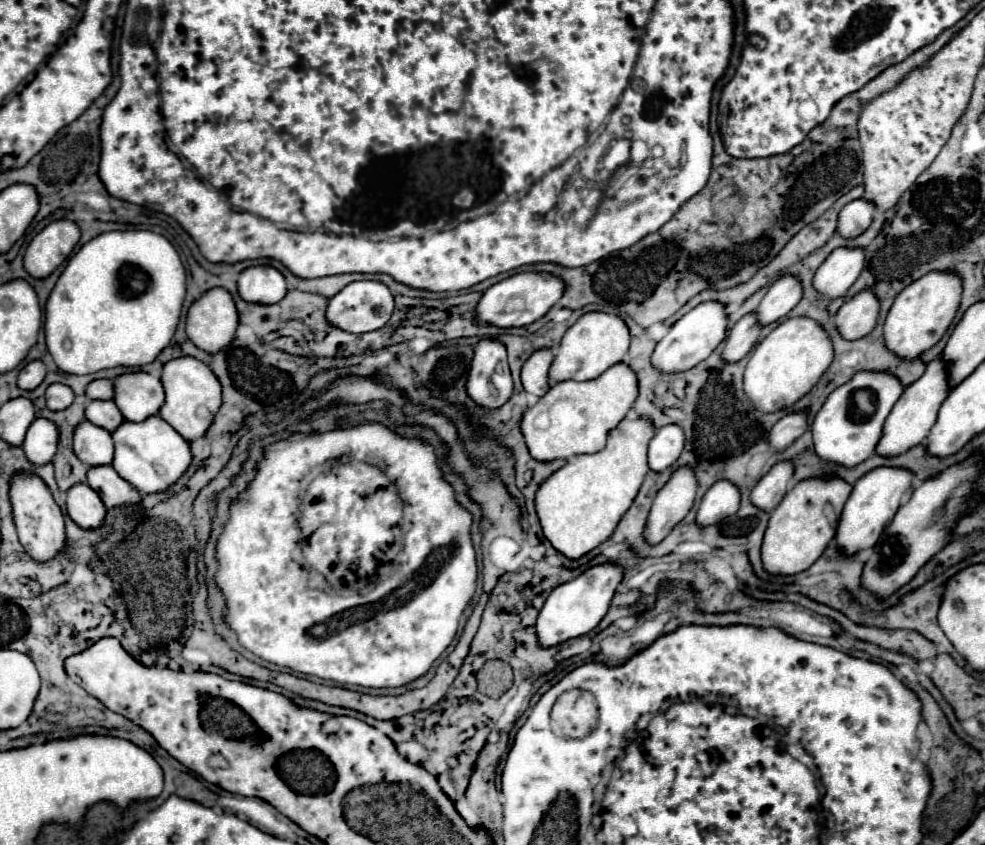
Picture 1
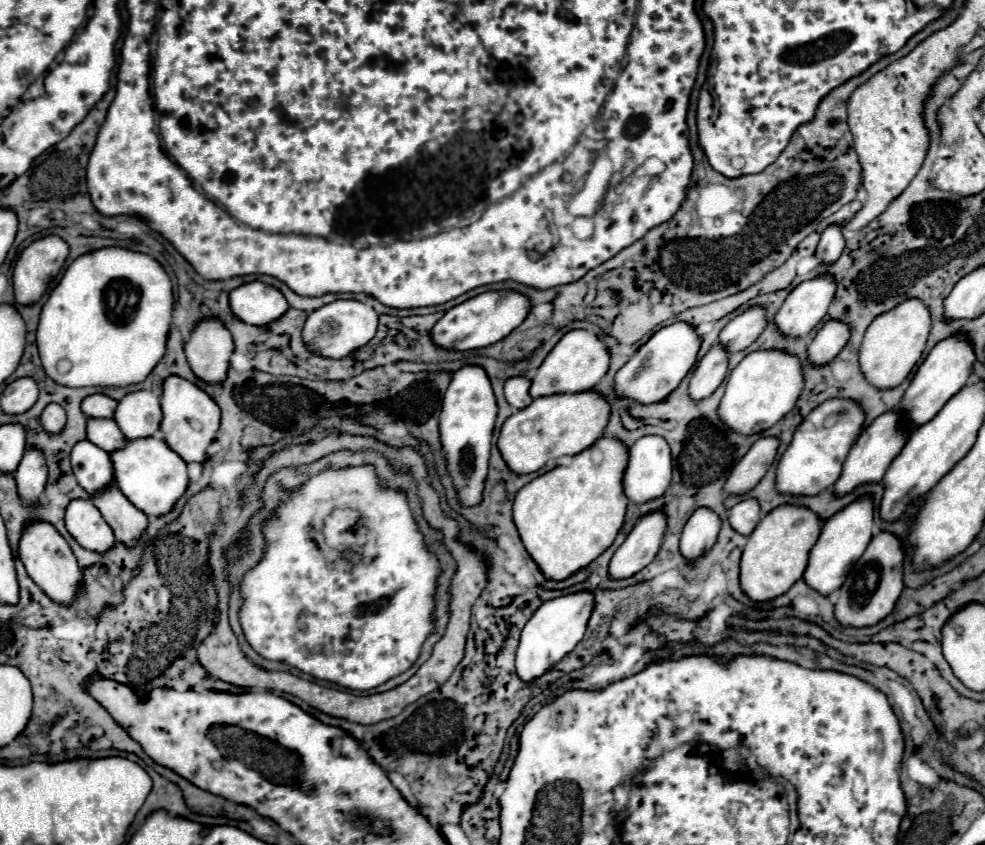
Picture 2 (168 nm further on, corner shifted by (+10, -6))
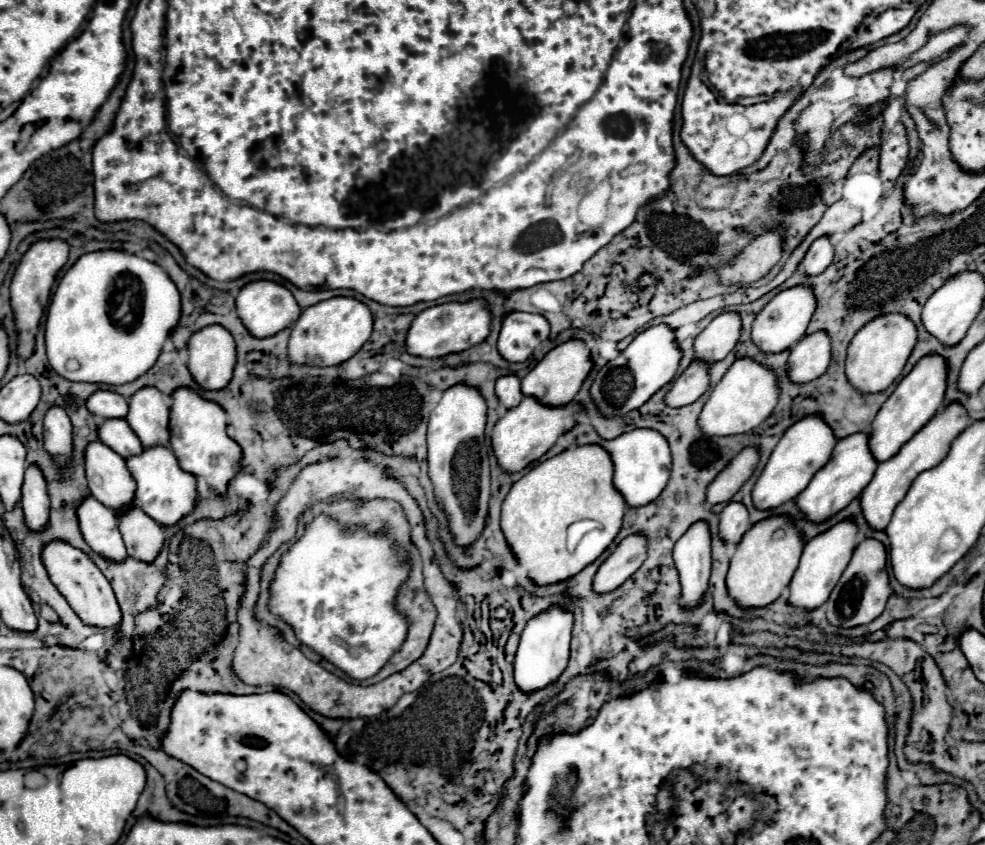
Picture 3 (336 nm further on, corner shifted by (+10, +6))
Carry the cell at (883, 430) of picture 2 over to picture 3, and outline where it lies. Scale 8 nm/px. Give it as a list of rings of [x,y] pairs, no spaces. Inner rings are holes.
[[[860,432],[856,436],[848,436],[844,440],[838,440],[832,458],[824,468],[820,468],[810,484],[796,496],[796,506],[804,514],[806,520],[820,524],[832,516],[836,516],[840,510],[844,510],[854,498],[860,496],[860,492],[868,486],[876,472],[876,460],[872,460],[872,454],[868,452],[868,434]]]

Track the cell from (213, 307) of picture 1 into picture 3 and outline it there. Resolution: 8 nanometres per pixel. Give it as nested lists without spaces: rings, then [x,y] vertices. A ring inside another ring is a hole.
[[[218,324],[202,328],[188,340],[188,370],[204,390],[222,390],[232,380],[236,346],[232,334]]]

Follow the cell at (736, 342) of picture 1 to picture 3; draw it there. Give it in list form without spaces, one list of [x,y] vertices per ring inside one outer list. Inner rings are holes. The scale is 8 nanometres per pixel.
[[[692,362],[684,374],[672,384],[664,402],[670,408],[682,408],[696,402],[708,388],[708,364]]]

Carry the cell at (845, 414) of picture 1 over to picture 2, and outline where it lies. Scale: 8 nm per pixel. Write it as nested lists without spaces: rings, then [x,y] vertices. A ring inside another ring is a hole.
[[[848,398],[826,400],[814,408],[796,428],[788,450],[780,458],[776,472],[778,492],[814,496],[826,488],[832,488],[832,484],[836,484],[836,476],[840,476],[844,456],[848,456],[848,448],[852,448],[860,436],[860,428],[864,428],[864,412],[860,412],[860,408],[856,408],[856,404]]]

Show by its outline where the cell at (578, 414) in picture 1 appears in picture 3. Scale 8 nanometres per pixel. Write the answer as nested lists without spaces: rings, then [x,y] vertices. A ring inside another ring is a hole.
[[[524,398],[516,408],[508,410],[492,430],[492,450],[500,468],[504,472],[520,472],[528,464],[536,462],[556,444],[556,438],[560,434],[568,432],[576,424],[574,414],[578,408],[580,408],[578,404],[564,408],[548,408],[532,398]]]

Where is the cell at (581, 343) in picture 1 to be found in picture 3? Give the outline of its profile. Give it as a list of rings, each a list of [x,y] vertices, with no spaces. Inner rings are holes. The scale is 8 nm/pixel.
[[[570,340],[564,342],[560,346],[556,346],[554,350],[550,350],[538,364],[536,368],[532,368],[524,378],[522,378],[522,394],[524,396],[532,396],[536,398],[540,404],[550,406],[550,408],[560,408],[566,406],[574,400],[574,396],[578,394],[582,382],[586,380],[588,372],[592,368],[592,360],[590,360],[590,350],[582,340]]]

